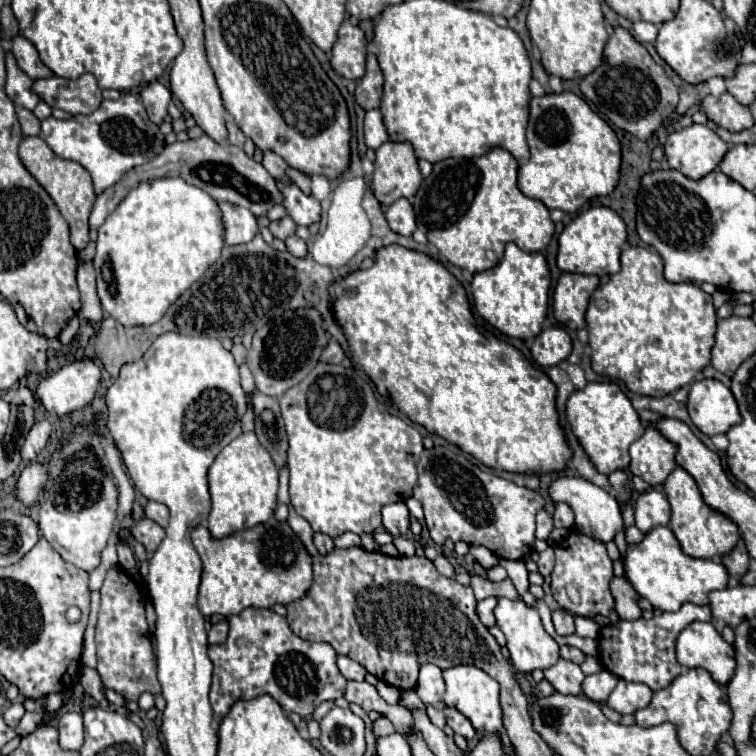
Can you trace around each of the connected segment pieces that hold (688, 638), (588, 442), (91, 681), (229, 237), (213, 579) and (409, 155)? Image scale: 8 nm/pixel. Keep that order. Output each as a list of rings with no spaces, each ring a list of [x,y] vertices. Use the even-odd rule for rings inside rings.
[[[691,622],[677,638],[677,662],[687,668],[705,668],[717,684],[725,686],[735,672],[735,658],[731,654],[731,644],[723,640],[723,636],[715,630],[711,622]]]
[[[589,382],[583,390],[575,390],[565,406],[567,422],[577,436],[581,448],[589,456],[591,464],[601,474],[611,474],[629,466],[629,446],[645,432],[635,408],[621,388],[613,382]]]
[[[83,666],[79,682],[83,684],[85,692],[87,692],[87,694],[91,694],[95,700],[101,700],[101,698],[103,698],[103,682],[101,682],[101,678],[99,678],[97,670],[91,670],[91,668]]]
[[[219,204],[219,210],[227,244],[245,244],[257,234],[257,220],[247,208],[237,204]]]
[[[271,518],[265,524],[257,524],[249,530],[235,532],[223,540],[213,540],[205,526],[197,526],[191,532],[191,540],[203,562],[203,574],[199,586],[199,610],[203,616],[213,614],[233,616],[245,608],[271,608],[273,604],[289,604],[297,598],[303,598],[307,588],[311,586],[313,558],[307,554],[305,546],[301,544],[301,540],[287,522],[277,522],[275,518]]]
[[[385,142],[375,154],[371,186],[379,204],[391,206],[399,198],[411,198],[423,180],[411,144]]]

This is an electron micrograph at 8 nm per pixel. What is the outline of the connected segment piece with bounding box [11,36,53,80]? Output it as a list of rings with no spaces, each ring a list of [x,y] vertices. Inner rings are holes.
[[[15,36],[11,42],[13,42],[11,52],[13,52],[13,56],[15,56],[19,68],[21,68],[29,78],[37,80],[37,78],[53,76],[53,72],[51,72],[45,64],[41,64],[35,46],[33,46],[27,38],[23,38],[23,36]]]

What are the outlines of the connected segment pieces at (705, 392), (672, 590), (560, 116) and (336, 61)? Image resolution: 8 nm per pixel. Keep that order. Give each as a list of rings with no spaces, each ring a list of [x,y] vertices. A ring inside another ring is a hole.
[[[711,378],[693,382],[689,390],[687,410],[691,422],[707,436],[723,434],[731,426],[741,422],[737,402],[731,390],[719,380],[711,380]]]
[[[655,526],[649,530],[641,542],[627,544],[627,552],[623,554],[625,578],[631,582],[635,592],[649,600],[653,608],[675,612],[681,604],[707,604],[707,594],[711,590],[721,590],[727,586],[729,574],[723,564],[715,564],[713,560],[699,560],[683,554],[677,538],[673,536],[669,526]]]
[[[573,92],[545,94],[541,98],[531,98],[527,142],[531,158],[527,164],[519,166],[519,190],[529,198],[541,200],[549,210],[559,208],[563,212],[577,212],[593,196],[611,194],[619,180],[621,146],[615,132],[603,118],[599,118],[589,108],[589,104],[583,98],[575,96]]]
[[[343,22],[331,48],[331,68],[349,80],[359,80],[365,72],[365,34],[359,26]]]

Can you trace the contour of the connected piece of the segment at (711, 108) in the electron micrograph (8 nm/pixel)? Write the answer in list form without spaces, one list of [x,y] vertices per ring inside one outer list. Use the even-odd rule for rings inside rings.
[[[721,94],[721,96],[705,96],[703,98],[703,110],[709,120],[713,120],[717,126],[729,130],[729,132],[741,132],[751,128],[753,116],[747,106],[739,104],[731,94]]]

